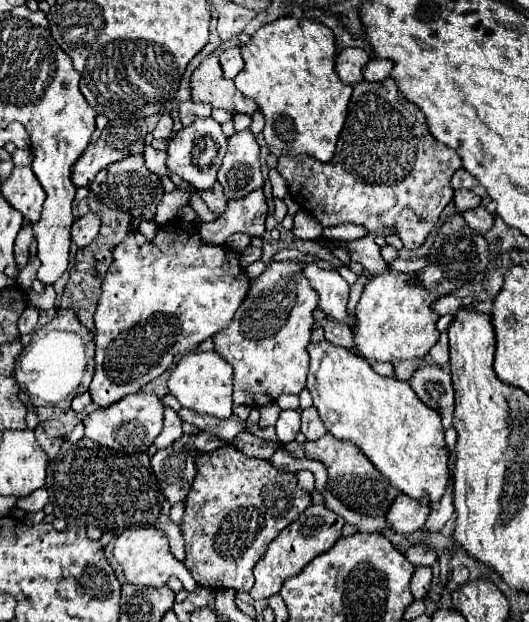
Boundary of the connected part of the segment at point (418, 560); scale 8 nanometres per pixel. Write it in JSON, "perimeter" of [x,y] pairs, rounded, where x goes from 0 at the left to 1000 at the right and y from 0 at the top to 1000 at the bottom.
{"perimeter":[[[781,875],[769,887],[766,887],[769,900],[781,907],[781,910],[819,910],[819,897],[822,897],[822,887],[815,881],[807,881],[803,875]]]}

